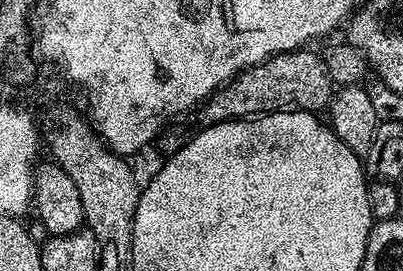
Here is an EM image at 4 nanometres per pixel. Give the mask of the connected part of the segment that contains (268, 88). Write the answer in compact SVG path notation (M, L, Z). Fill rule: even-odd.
M313 49L284 51L271 55L263 65L246 67L228 83L217 88L200 108L201 123L227 123L230 119L251 119L274 111L311 111L321 113L335 94L335 84L325 67L325 60Z

